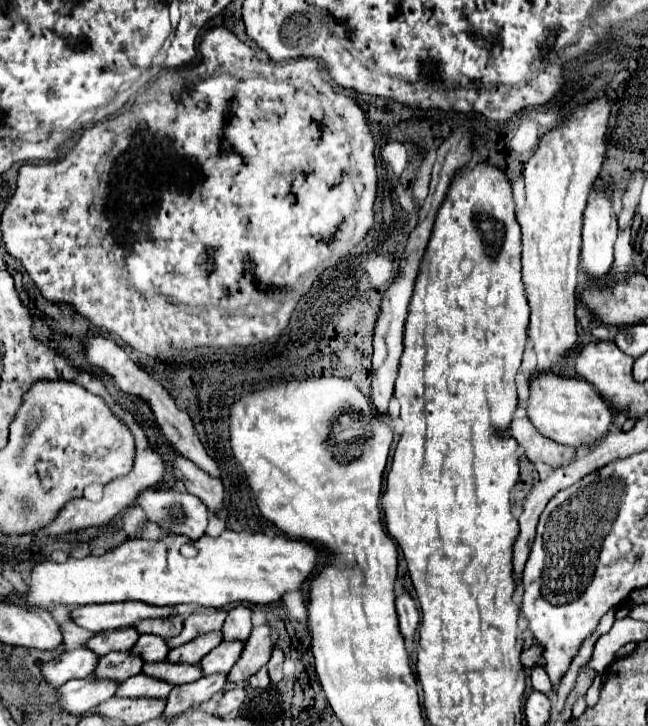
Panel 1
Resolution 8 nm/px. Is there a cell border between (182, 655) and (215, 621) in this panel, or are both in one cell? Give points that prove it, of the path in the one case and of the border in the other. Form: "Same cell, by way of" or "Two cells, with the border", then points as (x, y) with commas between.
Two cells, with the border (170, 649), (182, 646), (194, 640), (197, 636), (221, 631)

